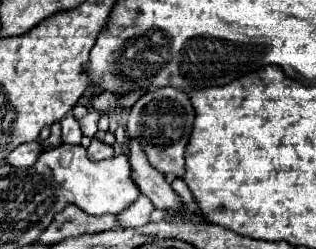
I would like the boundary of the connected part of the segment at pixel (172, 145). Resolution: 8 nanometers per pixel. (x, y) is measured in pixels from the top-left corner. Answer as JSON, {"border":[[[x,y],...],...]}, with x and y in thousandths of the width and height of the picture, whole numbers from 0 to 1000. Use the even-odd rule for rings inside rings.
{"border":[[[519,349],[519,357],[456,373],[411,430],[399,518],[405,518],[405,542],[449,582],[449,598],[456,598],[456,614],[487,679],[500,679],[519,703],[551,695],[557,711],[582,711],[582,695],[589,695],[582,606],[589,606],[595,566],[601,566],[614,470],[620,470],[620,454],[614,454],[614,430],[601,414],[601,390],[589,373],[576,373],[570,357]],[[506,414],[538,414],[538,430],[525,430],[525,454],[513,454]]]}

